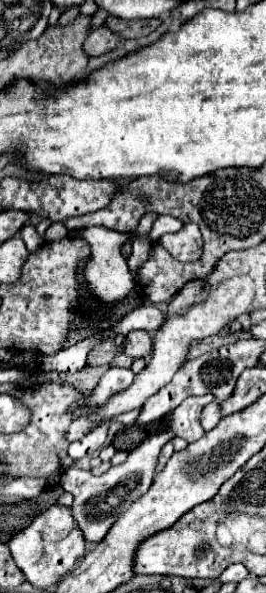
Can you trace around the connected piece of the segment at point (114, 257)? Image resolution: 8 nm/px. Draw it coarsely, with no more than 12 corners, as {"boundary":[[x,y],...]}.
{"boundary":[[88,227],[92,247],[84,269],[88,291],[120,301],[134,277],[120,253],[128,233]]}

